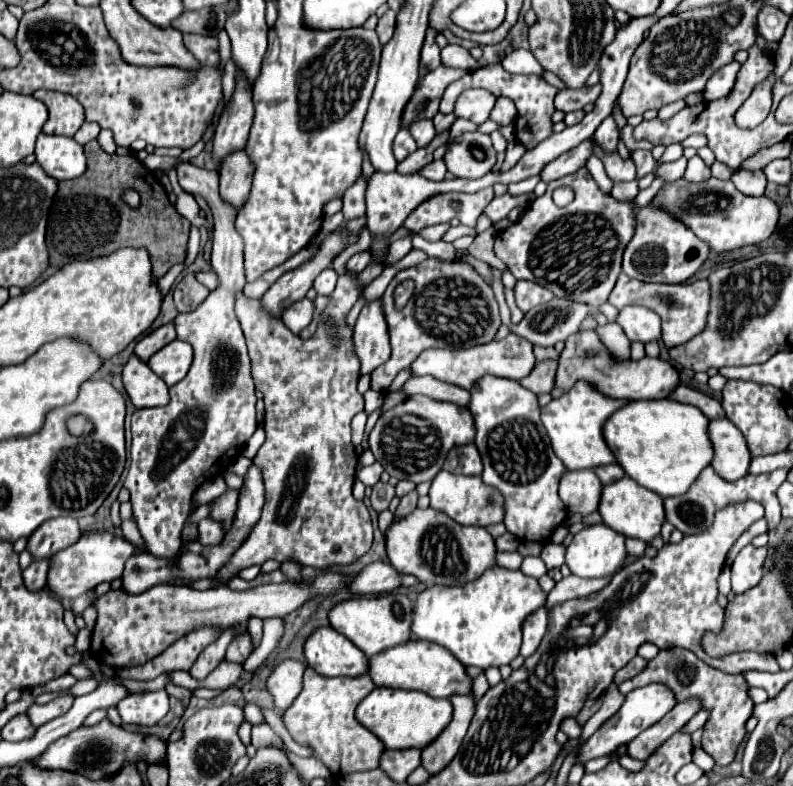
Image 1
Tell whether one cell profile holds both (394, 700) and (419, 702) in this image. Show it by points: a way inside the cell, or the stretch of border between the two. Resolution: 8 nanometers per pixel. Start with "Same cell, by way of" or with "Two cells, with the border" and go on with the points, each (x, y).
Same cell, by way of (408, 699)

